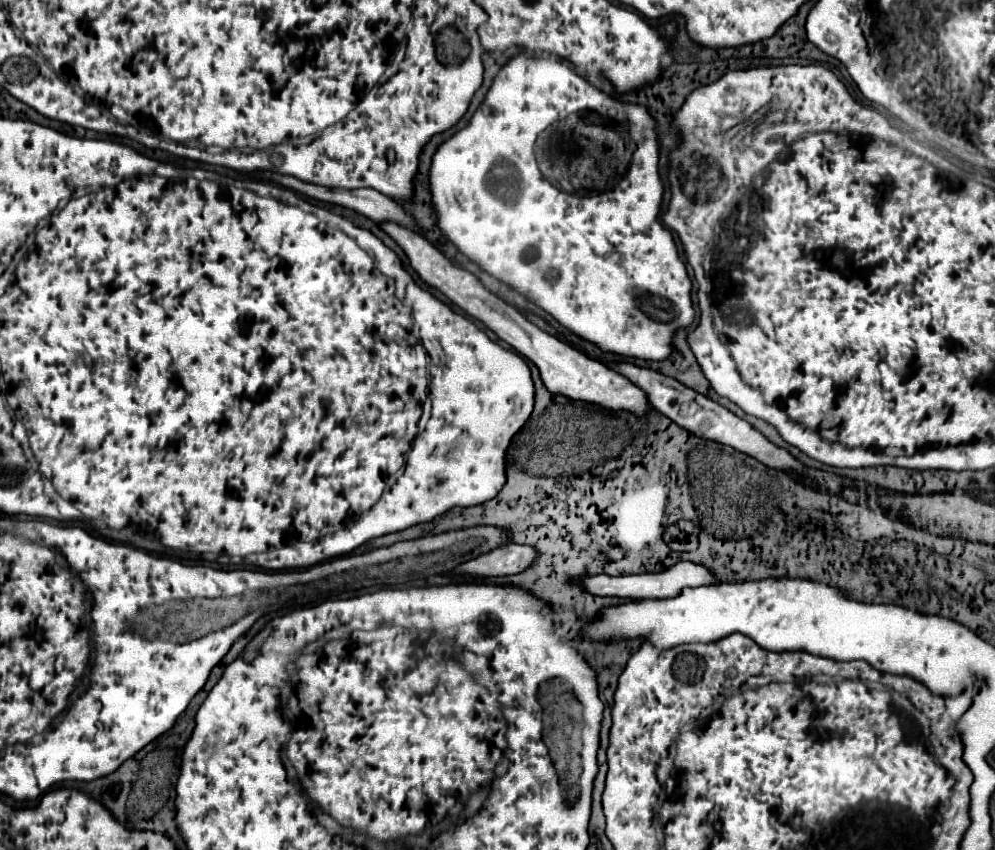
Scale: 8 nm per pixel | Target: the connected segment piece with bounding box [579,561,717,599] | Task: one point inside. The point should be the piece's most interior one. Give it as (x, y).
(666, 584)

